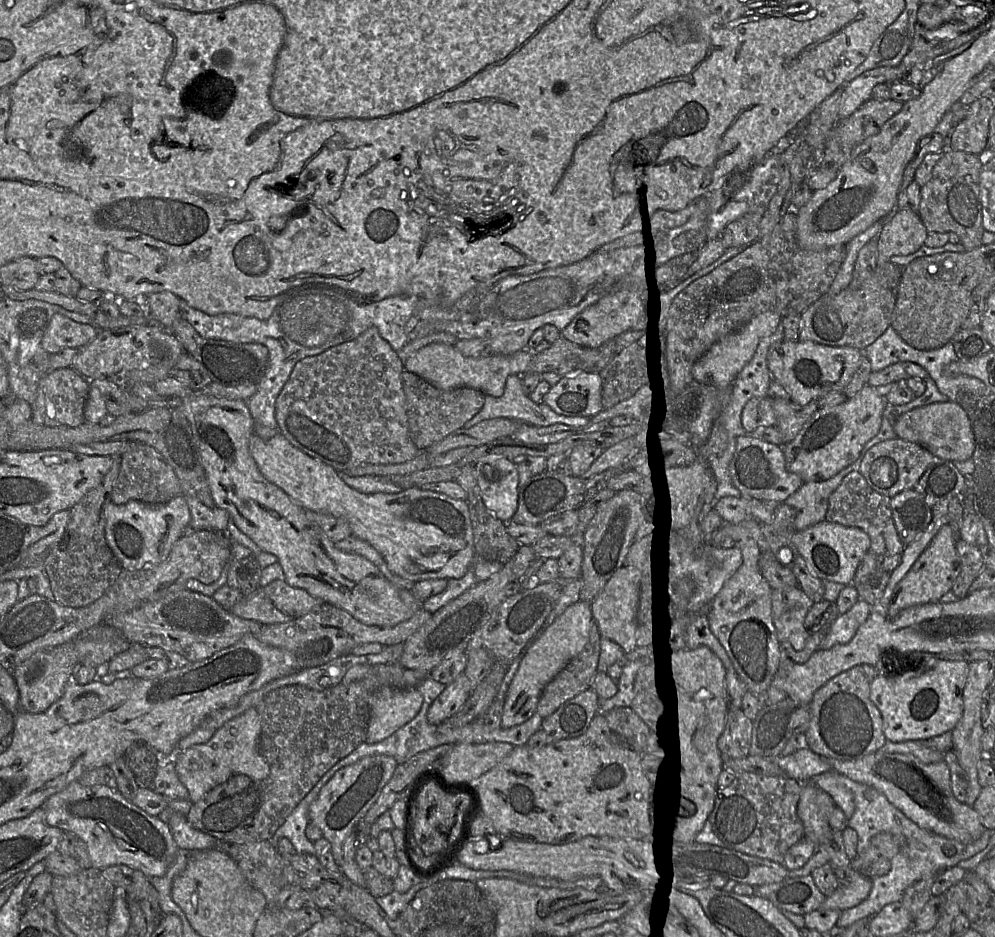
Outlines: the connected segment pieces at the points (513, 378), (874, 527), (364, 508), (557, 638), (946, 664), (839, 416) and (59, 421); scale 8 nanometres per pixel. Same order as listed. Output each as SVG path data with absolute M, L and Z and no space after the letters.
M510 374L506 378L501 396L485 395L481 410L468 420L463 428L470 428L478 422L493 418L509 418L539 427L553 424L584 426L588 423L589 417L559 415L546 404L532 401L523 392L521 379L519 375Z
M859 471L851 472L830 495L825 521L862 529L870 537L869 551L878 558L902 554L905 545L894 524L890 501L890 497L873 490Z
M281 432L269 440L253 434L249 451L259 471L269 482L282 489L305 510L345 518L349 523L351 536L368 542L384 558L389 570L406 580L415 583L440 578L459 579L469 571L476 558L473 528L465 500L453 499L420 487L407 488L397 493L361 493L348 486L334 468L294 447Z
M584 601L570 605L554 620L519 664L505 697L500 728L508 729L520 725L536 713L544 688L583 650L588 643L592 625L591 603Z
M914 658L909 665L885 674L877 673L870 685L870 699L882 716L887 740L927 740L952 731L963 713L963 690L969 673L965 660Z
M866 385L844 403L833 407L819 408L803 425L795 439L782 445L787 470L800 476L804 483L824 481L834 477L841 470L853 464L860 456L865 444L877 435L887 403L886 398L878 395L875 388Z
M71 367L52 370L39 382L36 399L30 404L32 408L31 420L37 425L49 427L77 427L81 425L85 421L84 407L90 388L89 380Z

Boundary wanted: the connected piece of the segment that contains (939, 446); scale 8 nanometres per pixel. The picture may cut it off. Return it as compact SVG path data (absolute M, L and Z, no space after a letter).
M936 402L902 414L894 424L898 438L919 444L946 461L972 459L975 450L974 432L966 411L956 402Z

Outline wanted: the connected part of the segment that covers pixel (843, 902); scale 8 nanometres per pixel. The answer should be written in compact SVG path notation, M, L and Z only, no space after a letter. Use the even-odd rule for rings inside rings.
M854 871L848 880L849 884L837 887L831 895L826 897L820 908L843 911L857 906L869 896L872 879Z

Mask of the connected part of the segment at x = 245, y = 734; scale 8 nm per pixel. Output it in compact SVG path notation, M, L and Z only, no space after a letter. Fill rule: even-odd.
M248 708L217 729L208 742L178 751L174 756L175 770L189 793L189 800L192 803L199 801L208 791L233 775L243 774L254 779L265 778L270 767L257 750L260 733L261 717L256 708Z

